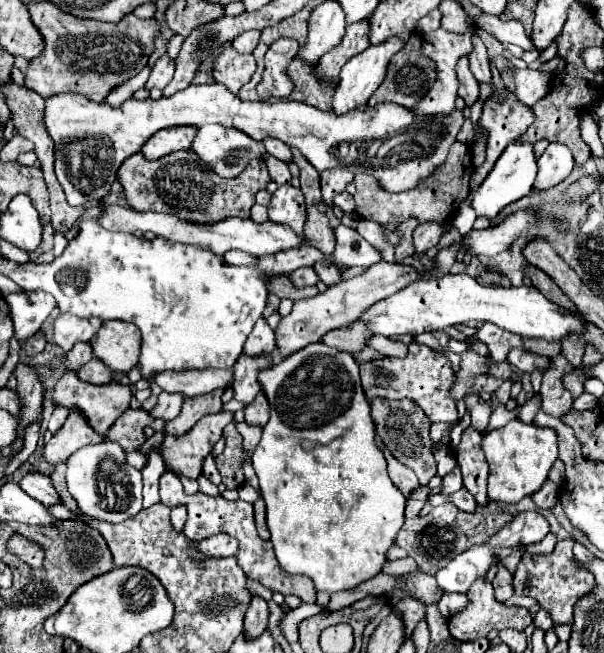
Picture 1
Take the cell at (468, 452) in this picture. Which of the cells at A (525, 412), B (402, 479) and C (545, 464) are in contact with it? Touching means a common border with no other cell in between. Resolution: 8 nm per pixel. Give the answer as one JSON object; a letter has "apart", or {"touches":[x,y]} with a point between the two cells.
{"A":"apart","B":"apart","C":{"touches":[486,462]}}

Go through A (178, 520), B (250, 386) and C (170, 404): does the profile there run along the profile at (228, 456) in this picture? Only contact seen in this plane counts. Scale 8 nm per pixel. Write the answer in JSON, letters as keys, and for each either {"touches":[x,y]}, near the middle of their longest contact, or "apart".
{"A":"apart","B":"apart","C":"apart"}

